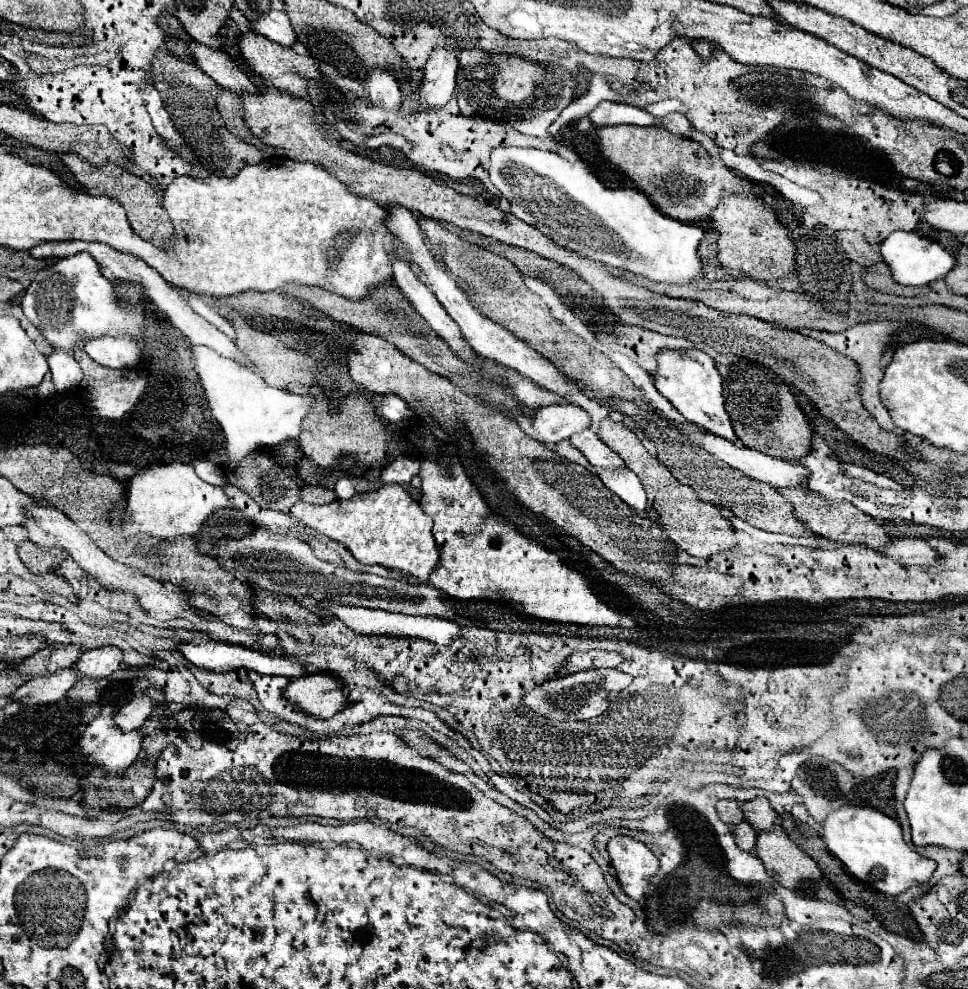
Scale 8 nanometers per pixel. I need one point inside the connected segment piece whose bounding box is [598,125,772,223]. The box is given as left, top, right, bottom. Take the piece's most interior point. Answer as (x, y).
(683, 181)

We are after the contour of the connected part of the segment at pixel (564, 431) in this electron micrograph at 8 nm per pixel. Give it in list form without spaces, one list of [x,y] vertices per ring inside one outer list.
[[[552,405],[536,409],[530,417],[530,433],[540,443],[556,443],[590,425],[590,415],[578,405]]]

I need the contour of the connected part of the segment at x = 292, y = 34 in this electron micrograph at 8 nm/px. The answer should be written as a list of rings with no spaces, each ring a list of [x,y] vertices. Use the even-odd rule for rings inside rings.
[[[270,9],[268,15],[264,15],[252,23],[252,29],[284,47],[292,47],[294,43],[298,43],[298,35],[284,11]]]

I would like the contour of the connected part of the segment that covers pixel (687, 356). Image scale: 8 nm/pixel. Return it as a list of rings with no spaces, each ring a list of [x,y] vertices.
[[[662,349],[656,353],[658,371],[654,373],[656,389],[692,423],[704,427],[706,431],[734,441],[734,429],[730,417],[724,409],[722,399],[722,377],[714,365],[714,359],[704,351],[678,351],[678,349]]]

